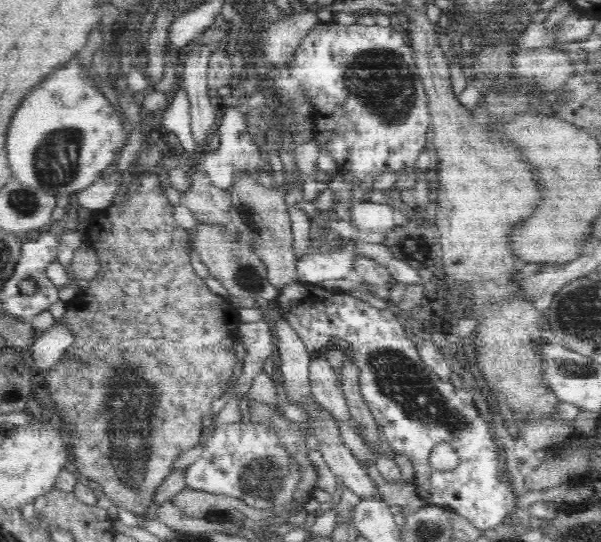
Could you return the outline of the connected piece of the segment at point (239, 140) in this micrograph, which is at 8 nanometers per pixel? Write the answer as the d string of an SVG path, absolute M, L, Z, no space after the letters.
M229 108L221 120L223 126L219 126L218 134L220 135L219 148L215 152L204 153L199 151L195 154L195 161L192 166L193 172L202 172L205 176L209 176L212 185L215 188L229 189L231 182L237 178L239 172L243 170L251 170L257 172L257 168L261 168L261 154L259 148L255 144L255 140L251 138L251 134L245 128L245 108Z

